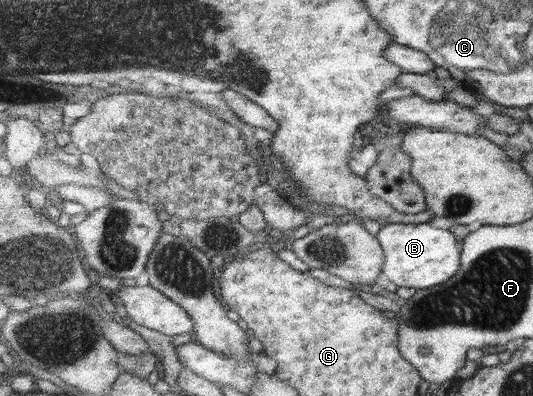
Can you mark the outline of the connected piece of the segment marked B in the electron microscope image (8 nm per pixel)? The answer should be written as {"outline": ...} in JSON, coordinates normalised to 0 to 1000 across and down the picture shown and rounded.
{"outline":[[[735,563],[719,568],[705,596],[722,634],[719,689],[745,722],[803,730],[814,720],[835,717],[863,679],[863,619],[844,576],[809,573],[801,563]]]}

